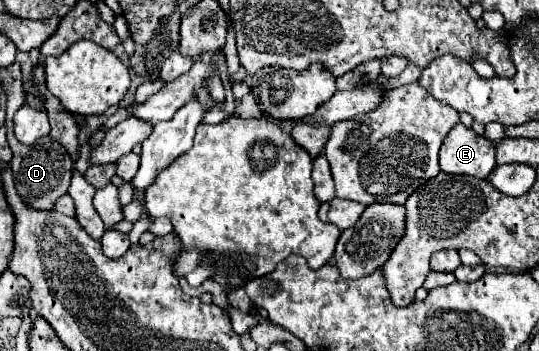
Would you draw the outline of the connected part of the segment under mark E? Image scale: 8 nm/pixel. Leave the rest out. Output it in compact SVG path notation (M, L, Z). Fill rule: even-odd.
M456 123L442 141L440 169L450 175L472 175L486 179L496 167L494 143L476 135L470 127Z

